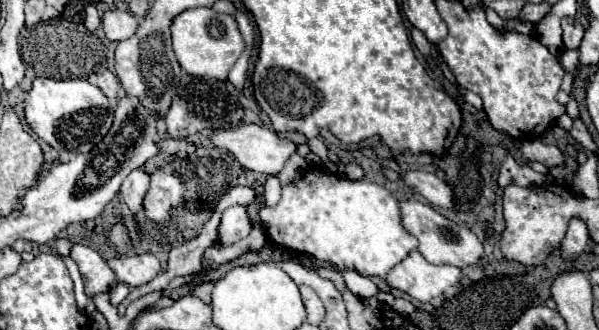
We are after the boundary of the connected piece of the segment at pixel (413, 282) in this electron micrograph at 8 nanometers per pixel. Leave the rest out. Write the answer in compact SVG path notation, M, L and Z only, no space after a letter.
M412 251L402 263L388 273L388 285L408 293L420 303L440 297L446 289L462 279L462 271L454 265L432 265L418 251Z

